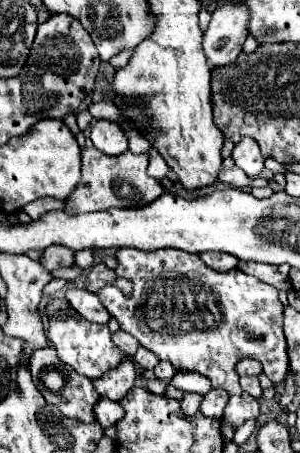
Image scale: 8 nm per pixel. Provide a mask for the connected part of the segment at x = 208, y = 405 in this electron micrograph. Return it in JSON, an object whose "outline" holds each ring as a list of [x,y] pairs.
{"outline":[[[211,389],[203,395],[203,401],[199,405],[199,411],[205,413],[207,417],[221,417],[223,407],[227,405],[227,393],[223,389]]]}

